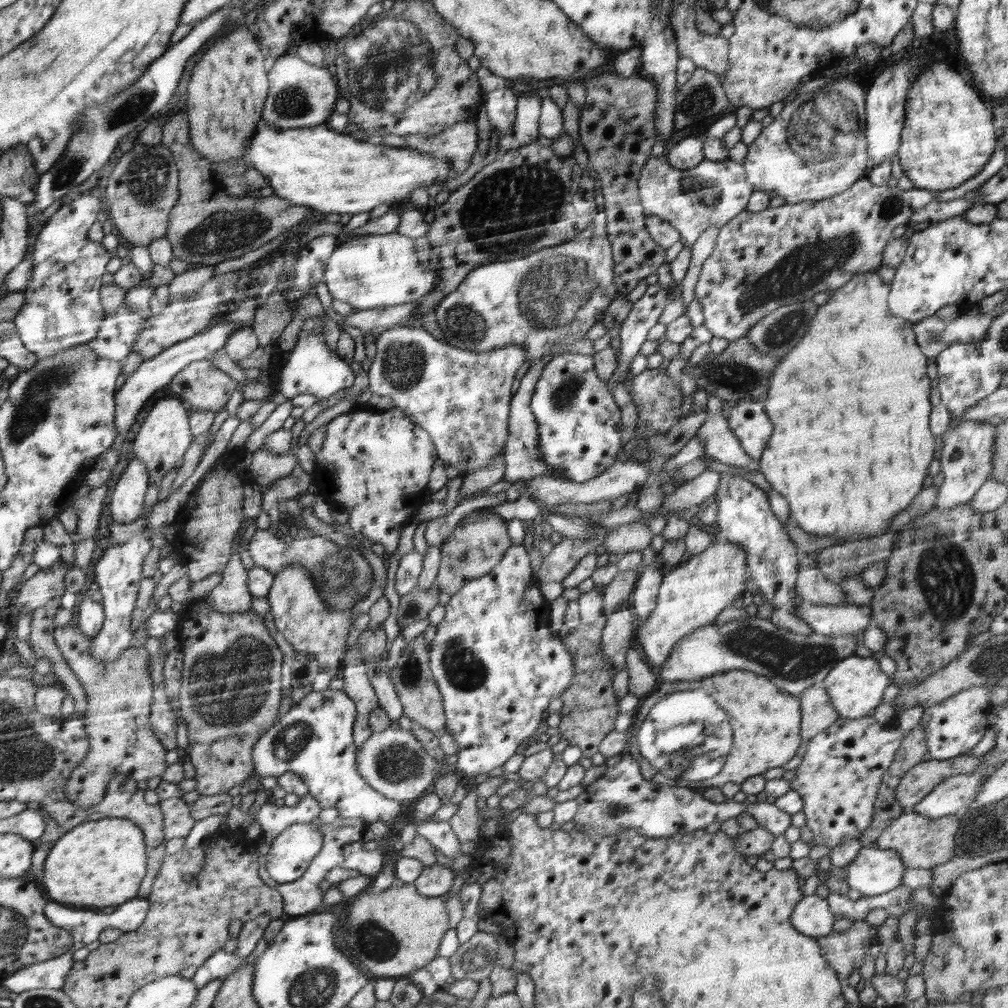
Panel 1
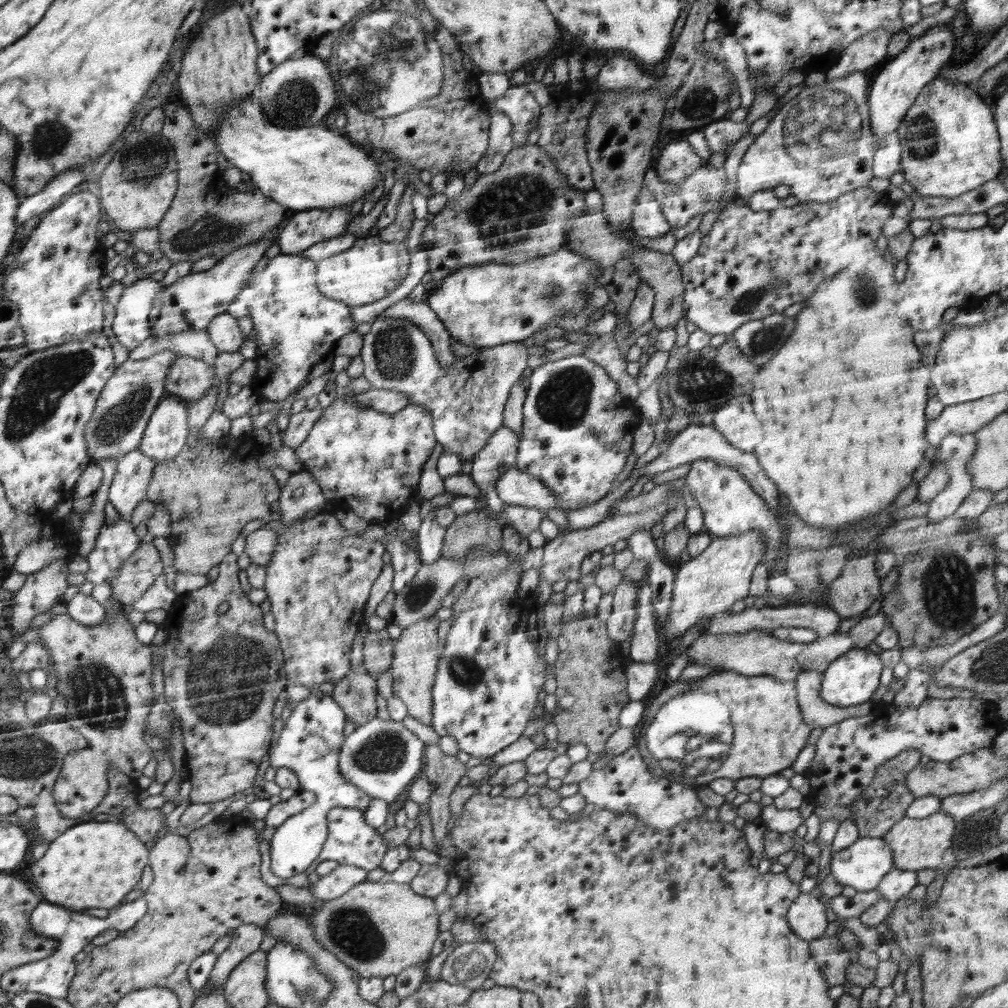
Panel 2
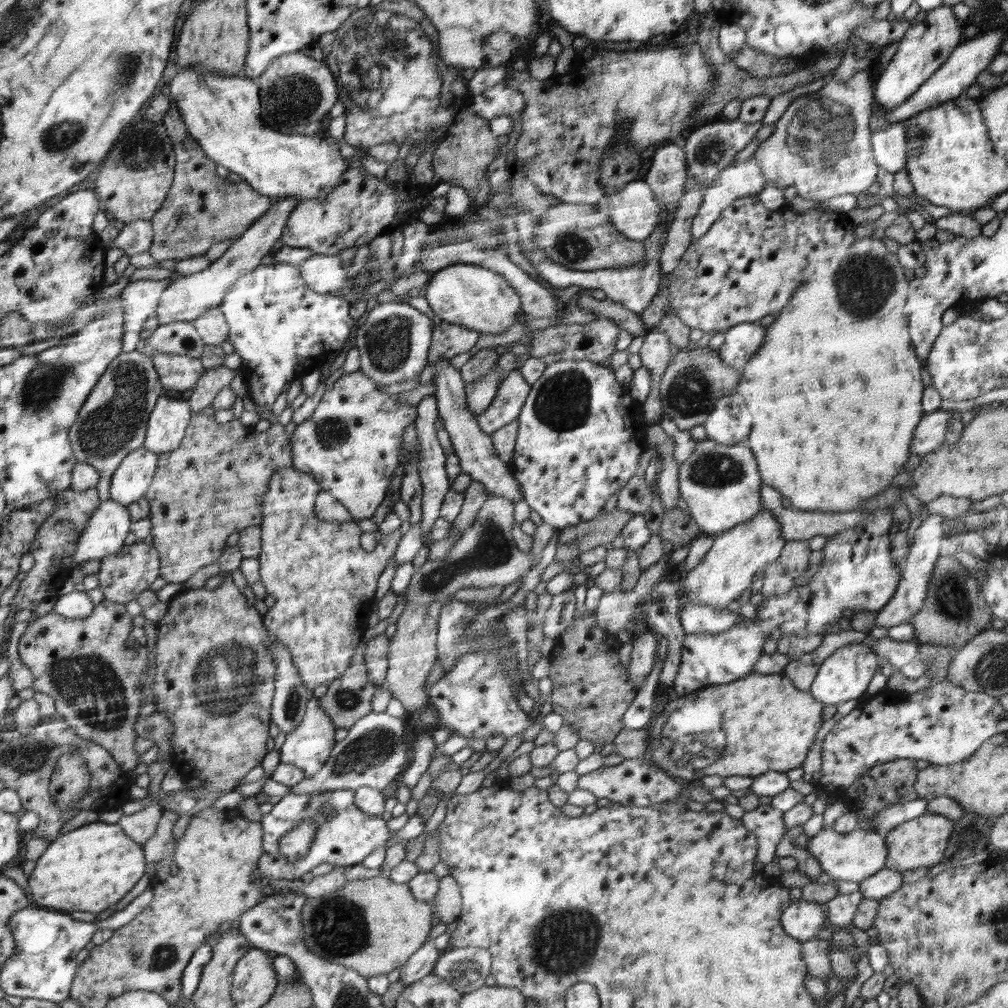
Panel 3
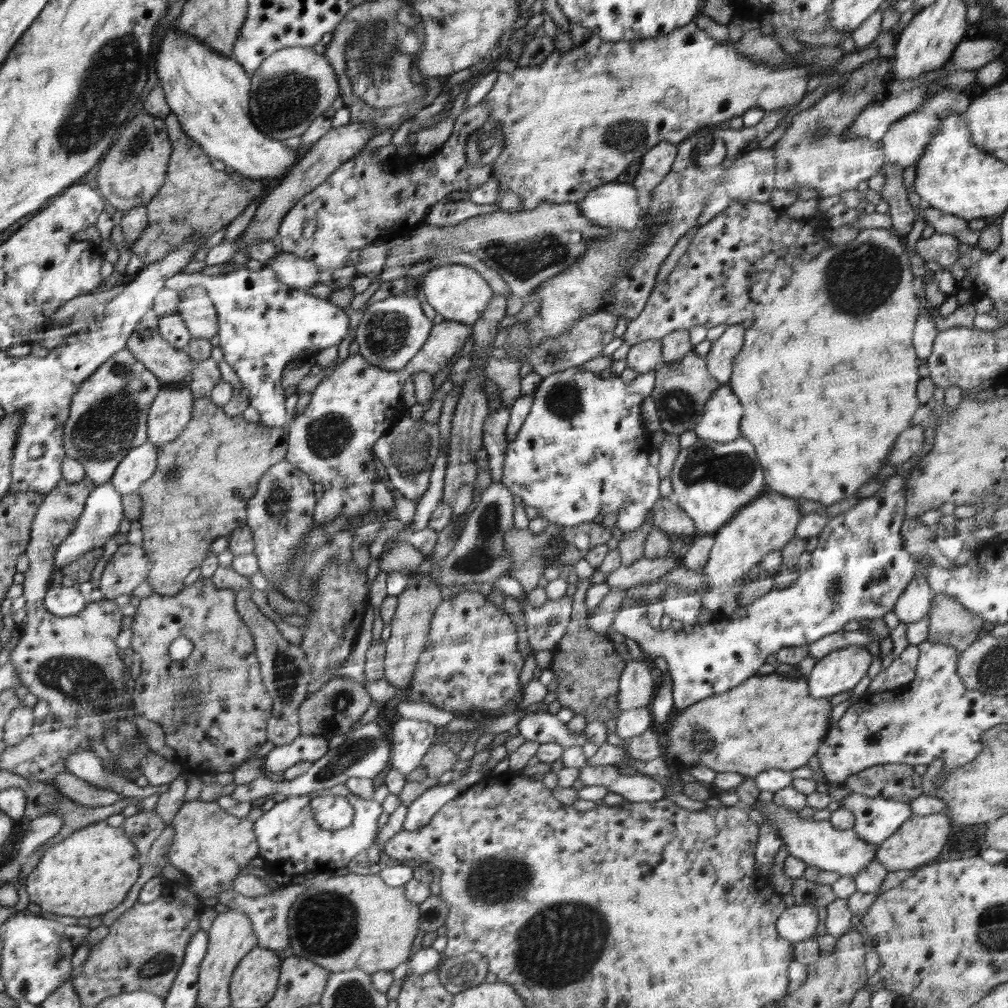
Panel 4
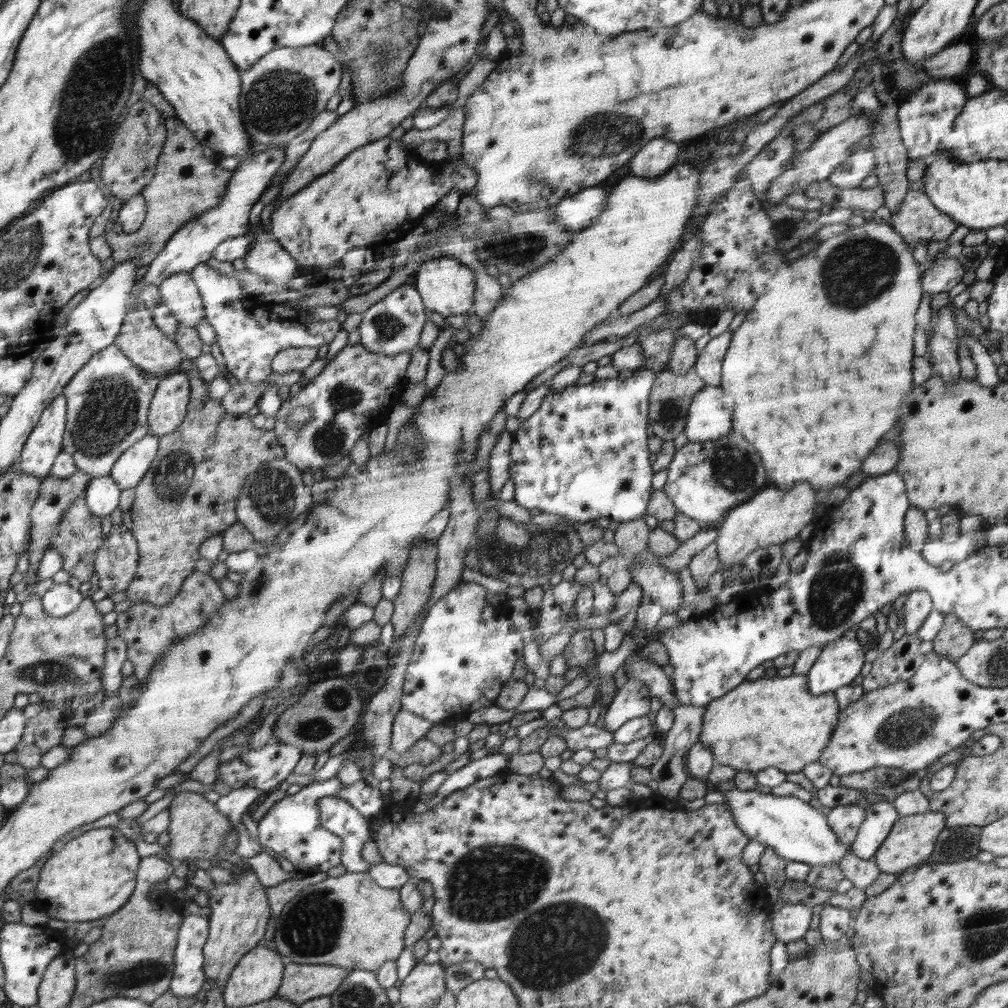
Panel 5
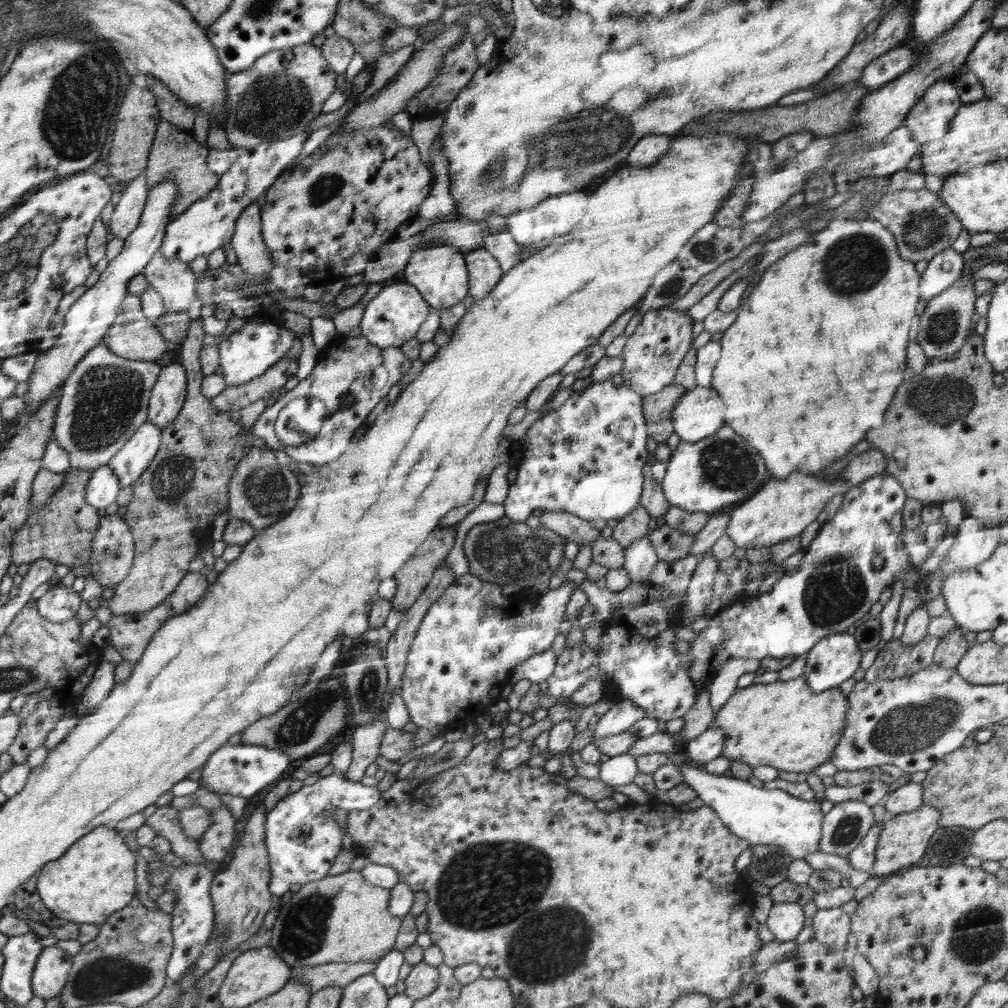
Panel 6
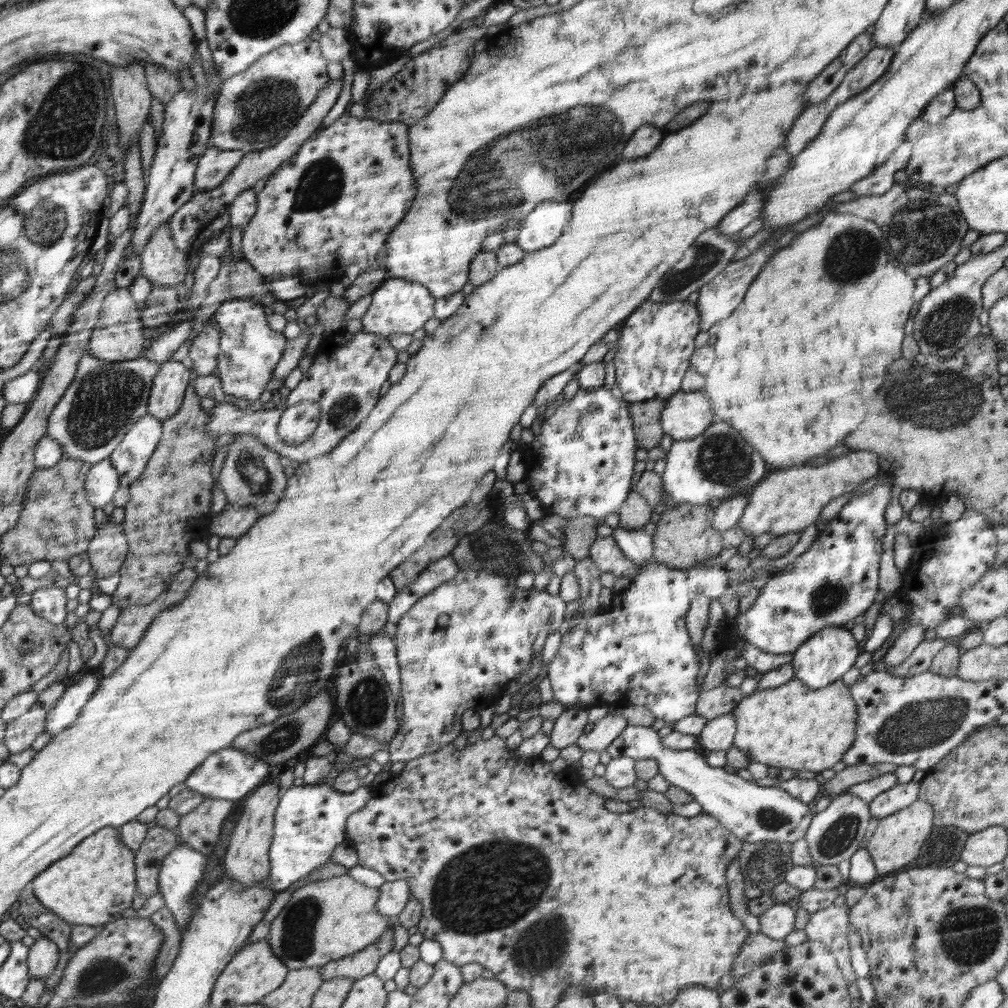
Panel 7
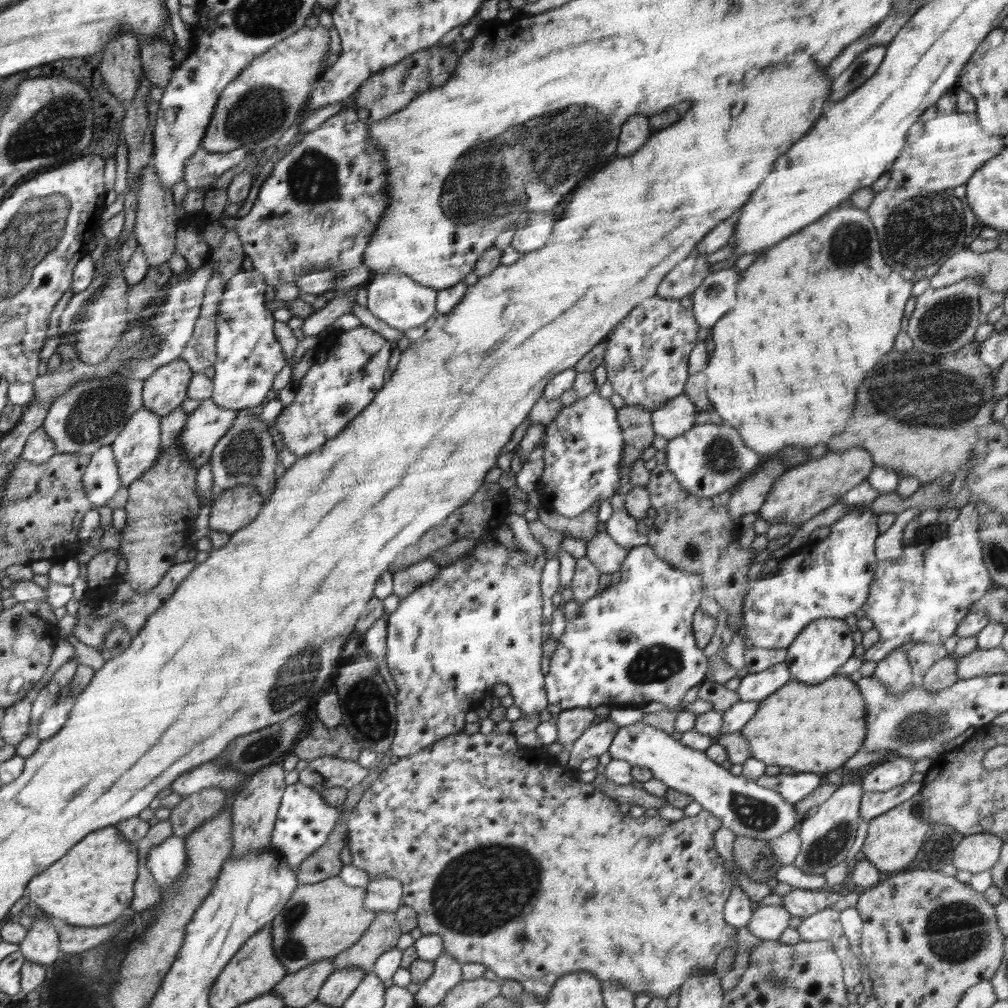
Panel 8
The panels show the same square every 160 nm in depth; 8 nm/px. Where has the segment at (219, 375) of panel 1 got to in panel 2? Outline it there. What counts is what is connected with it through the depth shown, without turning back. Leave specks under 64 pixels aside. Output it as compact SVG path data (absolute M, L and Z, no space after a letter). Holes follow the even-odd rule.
M178 357L166 377L166 392L184 400L201 399L218 384L217 370L198 358Z

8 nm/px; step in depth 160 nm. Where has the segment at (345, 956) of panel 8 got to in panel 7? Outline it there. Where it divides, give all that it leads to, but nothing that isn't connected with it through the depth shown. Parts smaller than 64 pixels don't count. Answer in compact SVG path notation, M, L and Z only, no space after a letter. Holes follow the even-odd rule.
M393 919L392 926L385 930L378 942L366 946L358 954L340 958L340 960L332 961L328 965L322 965L320 974L322 974L323 982L334 978L352 978L356 981L375 973L382 958L393 951L394 942L396 942L394 922Z

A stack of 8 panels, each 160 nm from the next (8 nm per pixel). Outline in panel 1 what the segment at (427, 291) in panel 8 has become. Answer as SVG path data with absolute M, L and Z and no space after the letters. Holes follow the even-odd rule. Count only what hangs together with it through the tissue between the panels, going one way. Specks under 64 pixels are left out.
M398 325L389 327L382 331L375 340L376 355L371 362L368 373L369 387L372 392L380 396L389 396L396 407L401 408L407 412L411 421L418 423L424 430L427 430L437 445L437 453L440 455L442 462L445 465L452 466L462 474L480 470L482 467L494 464L496 459L504 456L504 444L508 436L508 404L510 404L510 386L512 386L512 376L516 376L518 368L522 366L522 362L526 360L526 349L520 345L508 345L502 348L484 352L474 352L469 350L462 350L458 347L447 344L445 341L437 340L431 333L428 333L421 326L409 327L406 325Z

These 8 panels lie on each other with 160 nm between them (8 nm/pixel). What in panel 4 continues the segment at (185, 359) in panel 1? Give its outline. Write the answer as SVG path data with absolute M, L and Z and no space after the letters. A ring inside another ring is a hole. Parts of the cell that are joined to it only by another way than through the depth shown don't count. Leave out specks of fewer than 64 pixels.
M124 347L103 362L73 394L69 417L64 428L65 456L78 460L85 468L86 477L96 485L110 481L116 467L132 448L146 442L146 414L160 392L158 377L140 359Z

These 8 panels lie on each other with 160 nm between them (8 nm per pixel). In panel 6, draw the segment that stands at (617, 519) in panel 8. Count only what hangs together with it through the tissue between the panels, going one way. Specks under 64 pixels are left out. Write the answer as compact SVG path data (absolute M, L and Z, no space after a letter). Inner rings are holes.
M644 538L625 549L625 563L623 568L628 571L632 583L644 583L652 585L649 582L654 565L660 561L654 546L650 544L650 538Z

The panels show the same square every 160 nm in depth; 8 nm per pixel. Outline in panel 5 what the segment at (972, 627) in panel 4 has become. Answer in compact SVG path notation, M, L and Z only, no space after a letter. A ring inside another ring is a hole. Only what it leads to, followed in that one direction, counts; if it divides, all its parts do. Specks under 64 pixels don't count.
M948 614L944 616L942 628L932 642L933 650L938 656L957 661L976 640L974 630L968 628L956 615Z

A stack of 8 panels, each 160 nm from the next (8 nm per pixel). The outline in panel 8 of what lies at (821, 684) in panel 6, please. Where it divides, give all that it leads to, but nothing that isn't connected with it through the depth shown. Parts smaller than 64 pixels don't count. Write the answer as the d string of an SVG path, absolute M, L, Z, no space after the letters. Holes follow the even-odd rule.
M820 618L806 626L787 650L785 663L788 665L791 680L813 684L826 681L836 674L854 654L854 640L850 626L844 619Z

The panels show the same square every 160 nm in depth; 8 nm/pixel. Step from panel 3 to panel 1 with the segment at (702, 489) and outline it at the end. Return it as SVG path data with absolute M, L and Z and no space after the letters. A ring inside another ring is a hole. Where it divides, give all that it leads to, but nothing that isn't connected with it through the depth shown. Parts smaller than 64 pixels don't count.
M720 474L720 486L715 494L715 504L718 507L715 522L718 528L717 542L738 544L746 552L752 585L762 594L765 603L773 607L769 621L794 634L811 635L813 627L800 621L800 617L796 615L801 607L795 604L796 579L800 572L797 546L794 546L783 524L771 512L766 493L740 476Z

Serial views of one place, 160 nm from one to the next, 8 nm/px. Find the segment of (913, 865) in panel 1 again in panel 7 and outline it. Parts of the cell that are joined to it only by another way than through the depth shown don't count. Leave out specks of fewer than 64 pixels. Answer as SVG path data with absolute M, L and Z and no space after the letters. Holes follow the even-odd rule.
M918 799L905 809L880 819L880 823L870 840L863 844L872 857L878 875L887 876L899 872L903 866L908 865L918 856L923 842L932 830L933 814L932 805Z

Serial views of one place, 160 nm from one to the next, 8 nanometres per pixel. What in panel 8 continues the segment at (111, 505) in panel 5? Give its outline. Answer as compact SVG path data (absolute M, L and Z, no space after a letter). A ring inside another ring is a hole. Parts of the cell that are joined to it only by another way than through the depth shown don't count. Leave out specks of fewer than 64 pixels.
M111 445L101 446L91 455L92 461L84 474L84 486L94 507L105 506L110 498L123 486Z

